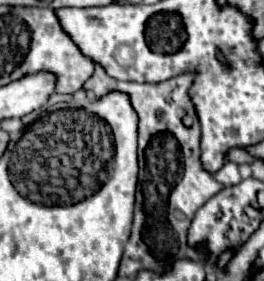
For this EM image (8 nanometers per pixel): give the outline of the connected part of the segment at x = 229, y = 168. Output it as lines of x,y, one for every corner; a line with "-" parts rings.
225,163
223,167
221,167
221,171
217,171
215,175
213,175
219,183
223,183
225,187
231,187
231,185
237,185
237,183
241,183
241,169
239,169
239,165
237,163

